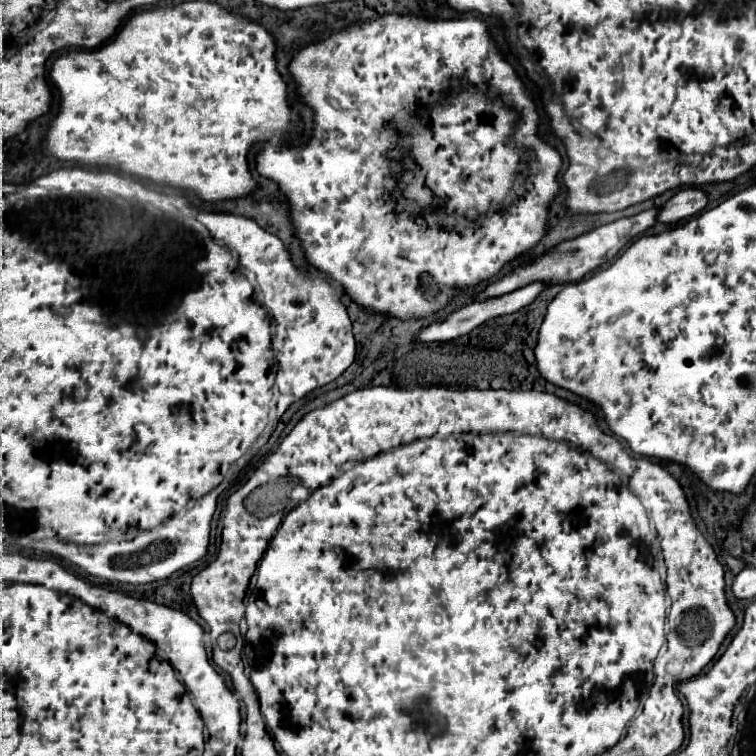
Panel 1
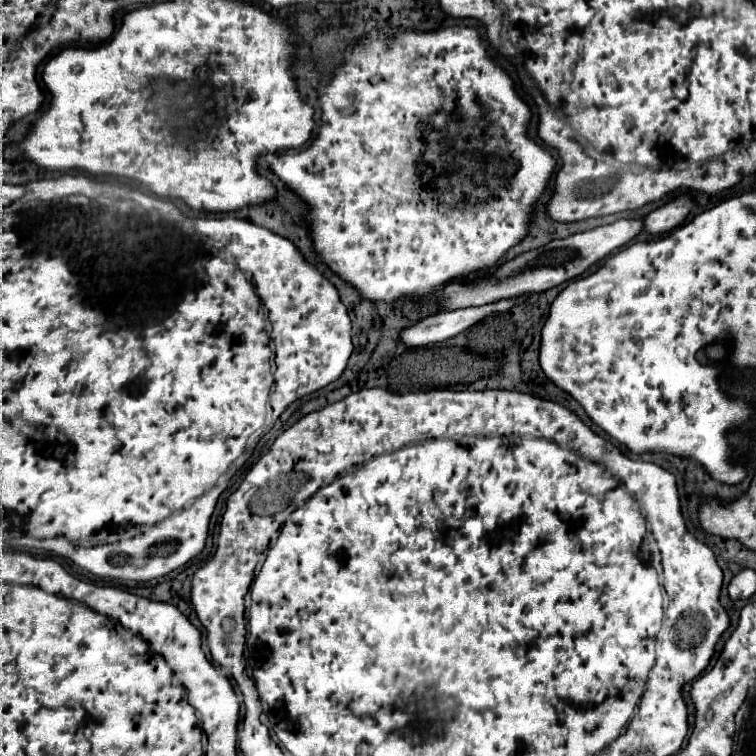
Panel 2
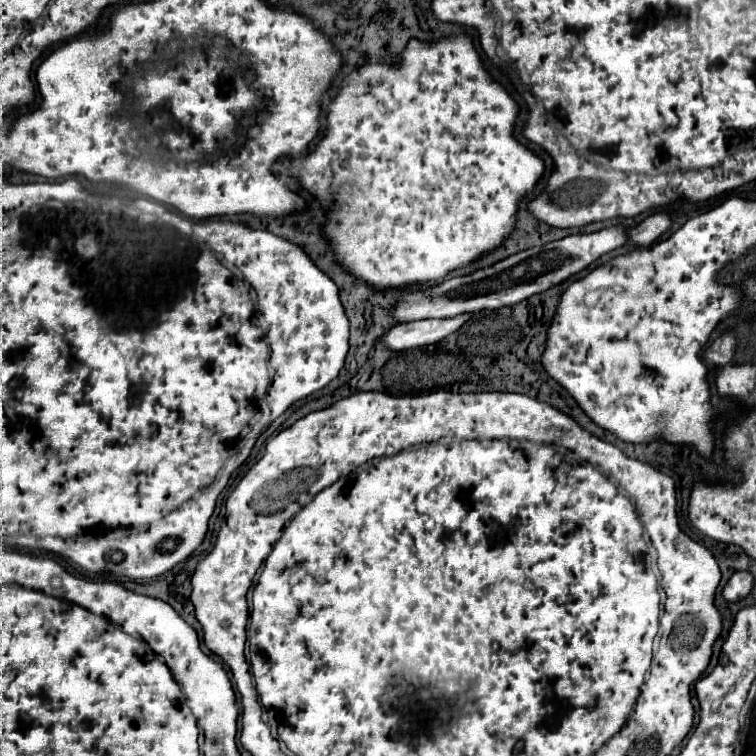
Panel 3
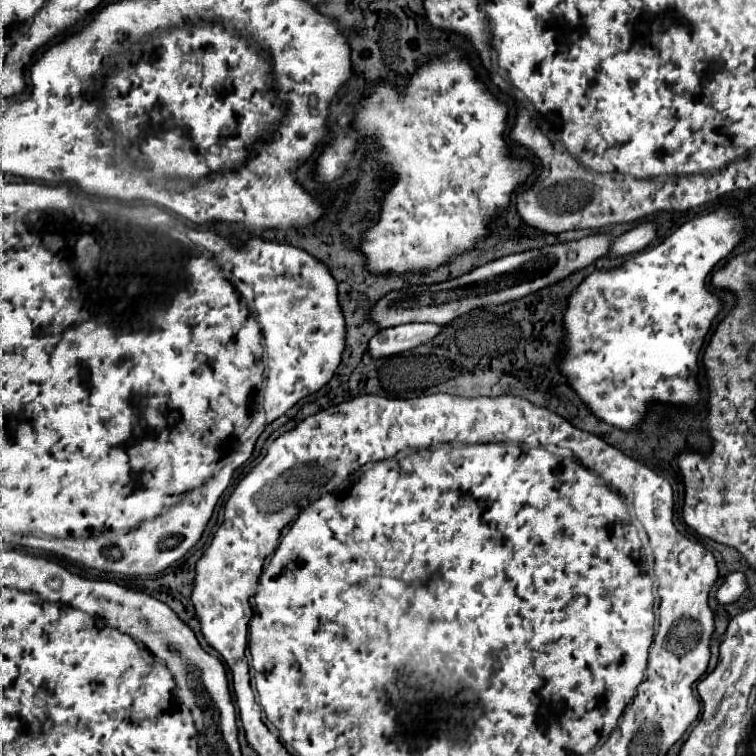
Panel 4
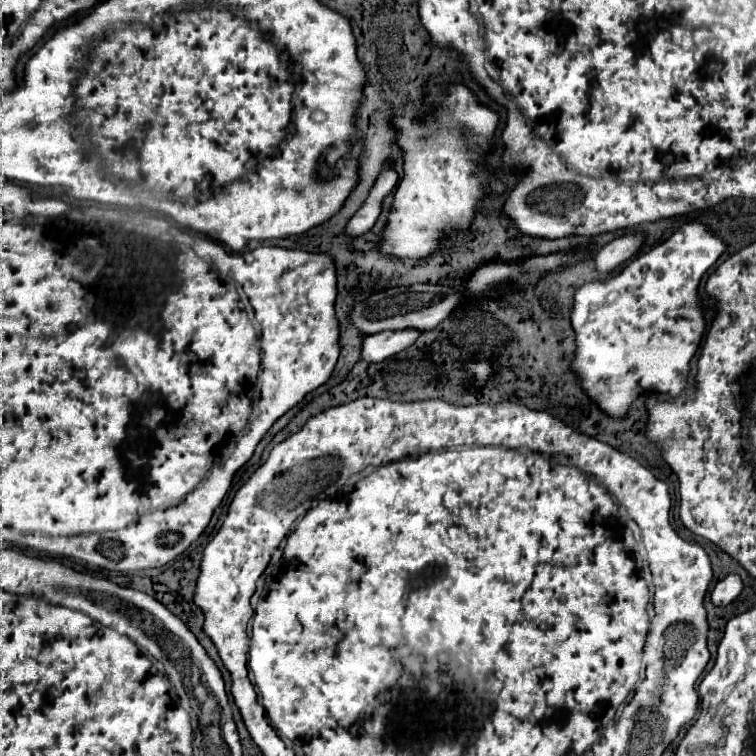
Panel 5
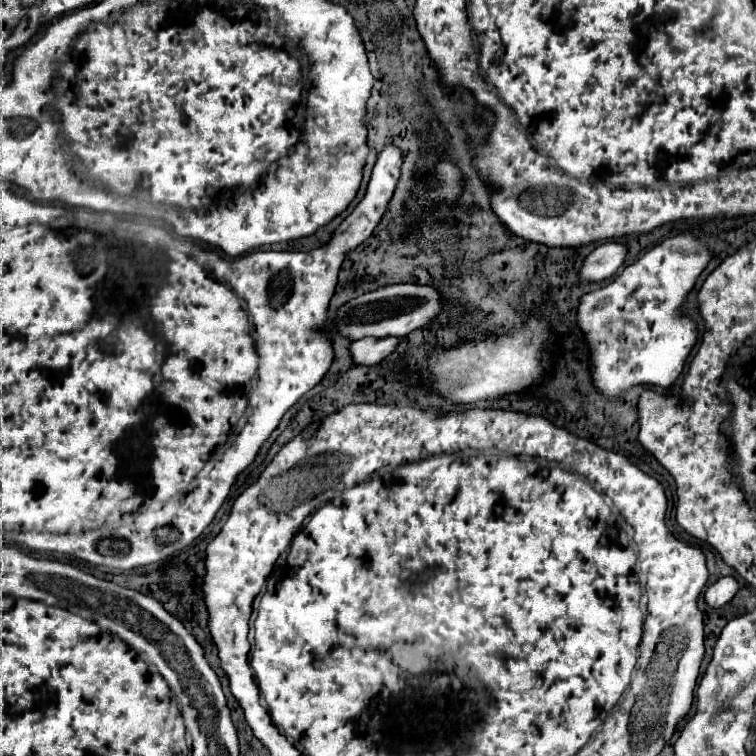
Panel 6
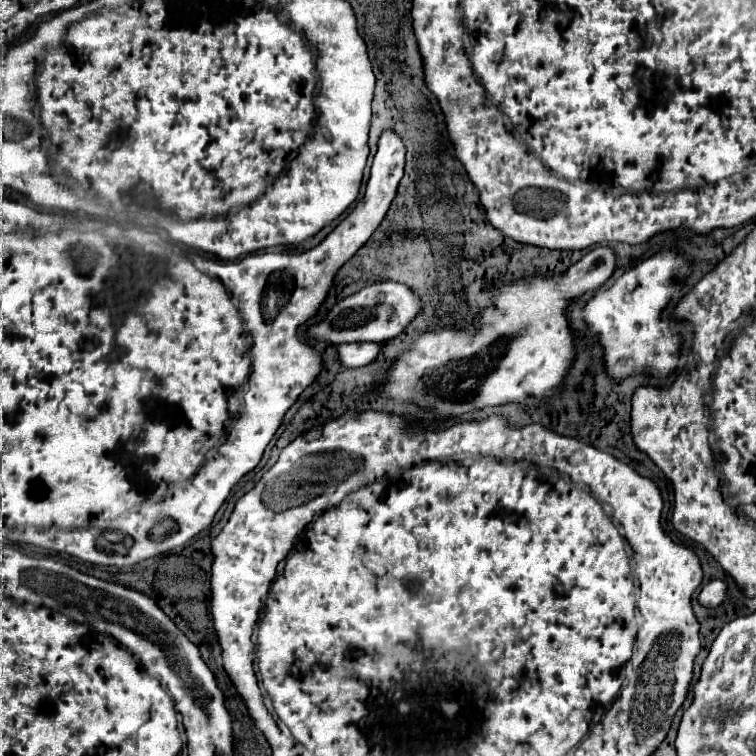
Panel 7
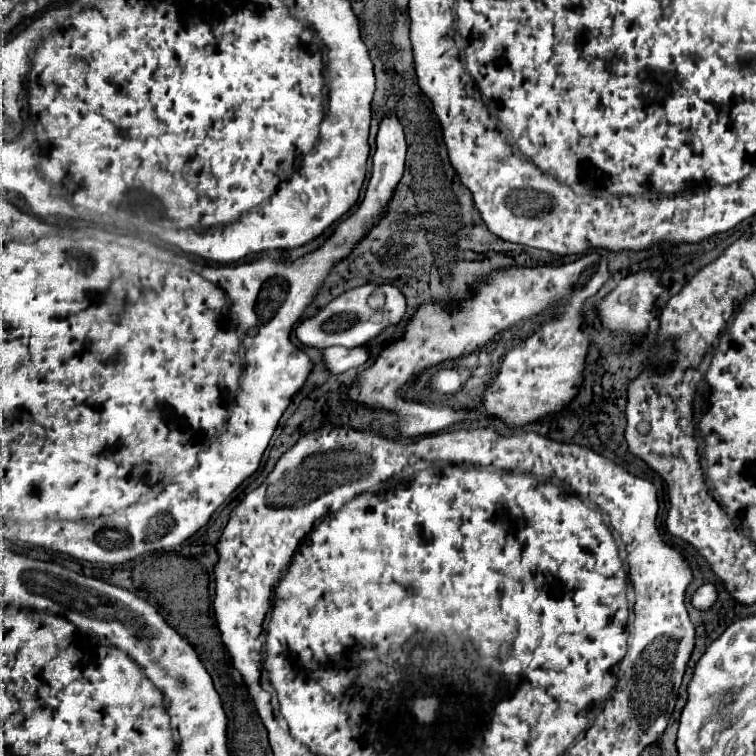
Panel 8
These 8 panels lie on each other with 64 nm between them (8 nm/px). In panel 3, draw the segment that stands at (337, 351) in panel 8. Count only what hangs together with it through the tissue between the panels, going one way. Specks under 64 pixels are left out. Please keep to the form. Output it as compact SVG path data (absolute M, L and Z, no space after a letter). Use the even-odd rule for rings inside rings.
M470 312L458 314L454 318L426 318L426 320L414 320L394 326L382 336L382 342L392 350L408 350L418 346L428 346L444 340L458 328L462 328L470 320Z

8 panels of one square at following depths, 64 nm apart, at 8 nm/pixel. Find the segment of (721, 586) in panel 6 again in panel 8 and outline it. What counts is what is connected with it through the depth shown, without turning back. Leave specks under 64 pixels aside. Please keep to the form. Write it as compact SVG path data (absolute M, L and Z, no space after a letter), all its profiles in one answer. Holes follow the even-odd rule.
M704 584L696 590L696 594L692 596L692 604L698 608L698 610L708 610L718 598L718 588L716 584Z

